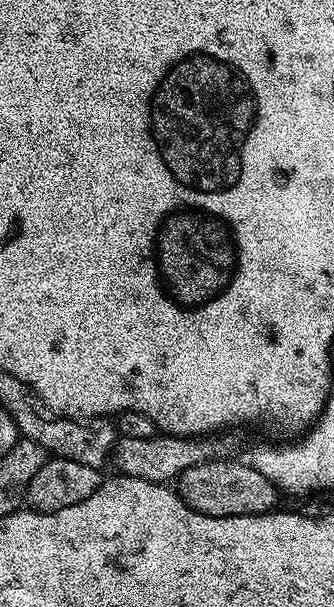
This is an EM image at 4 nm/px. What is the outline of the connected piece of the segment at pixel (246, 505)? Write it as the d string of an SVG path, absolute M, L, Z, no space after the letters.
M228 457L225 459L210 459L201 465L193 465L193 469L185 469L177 480L179 496L183 503L189 505L197 513L205 513L209 517L241 517L242 515L265 515L276 510L275 502L281 499L281 492L268 481L257 469L253 469L245 461L238 463L238 458Z

